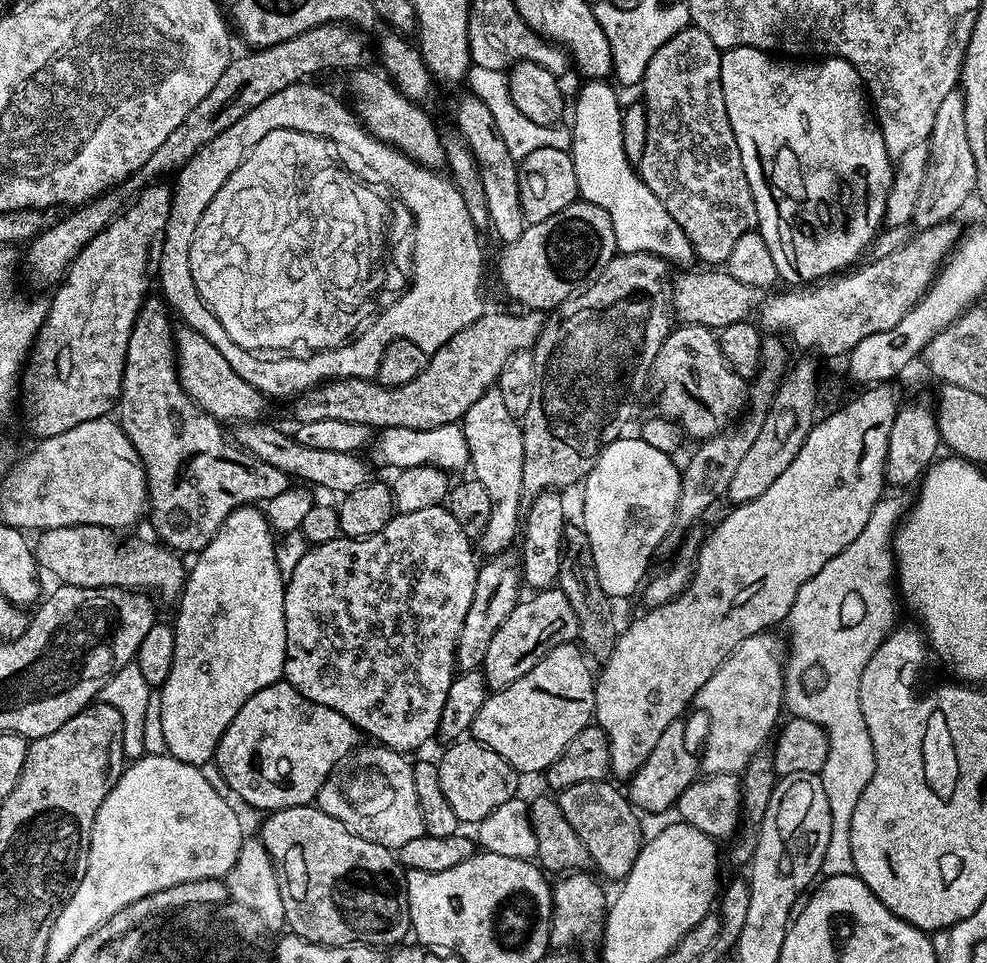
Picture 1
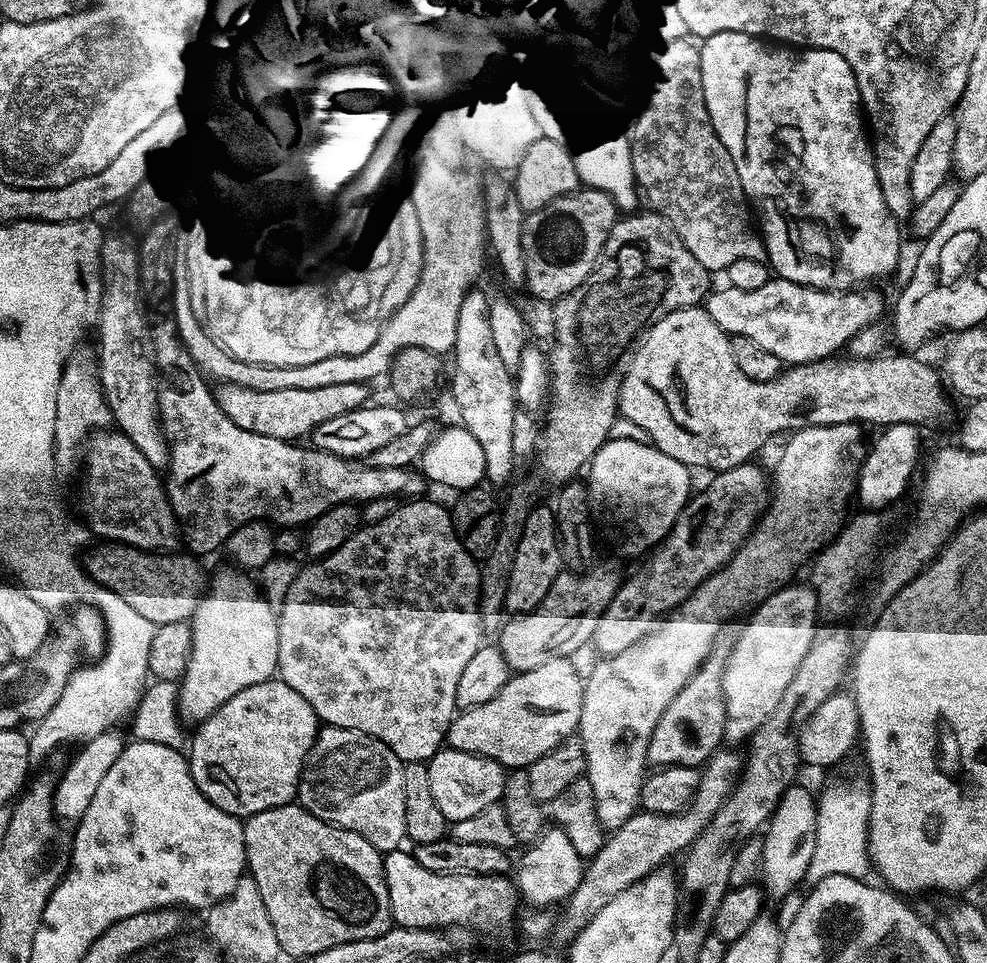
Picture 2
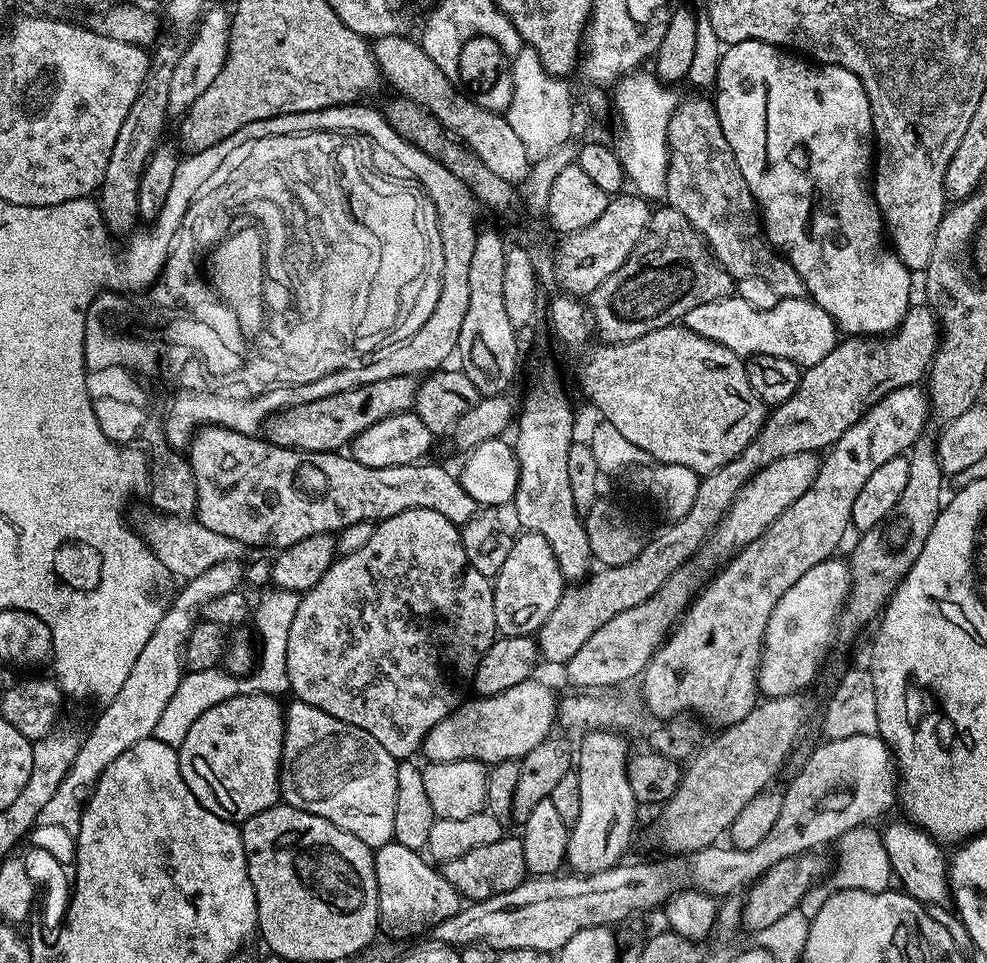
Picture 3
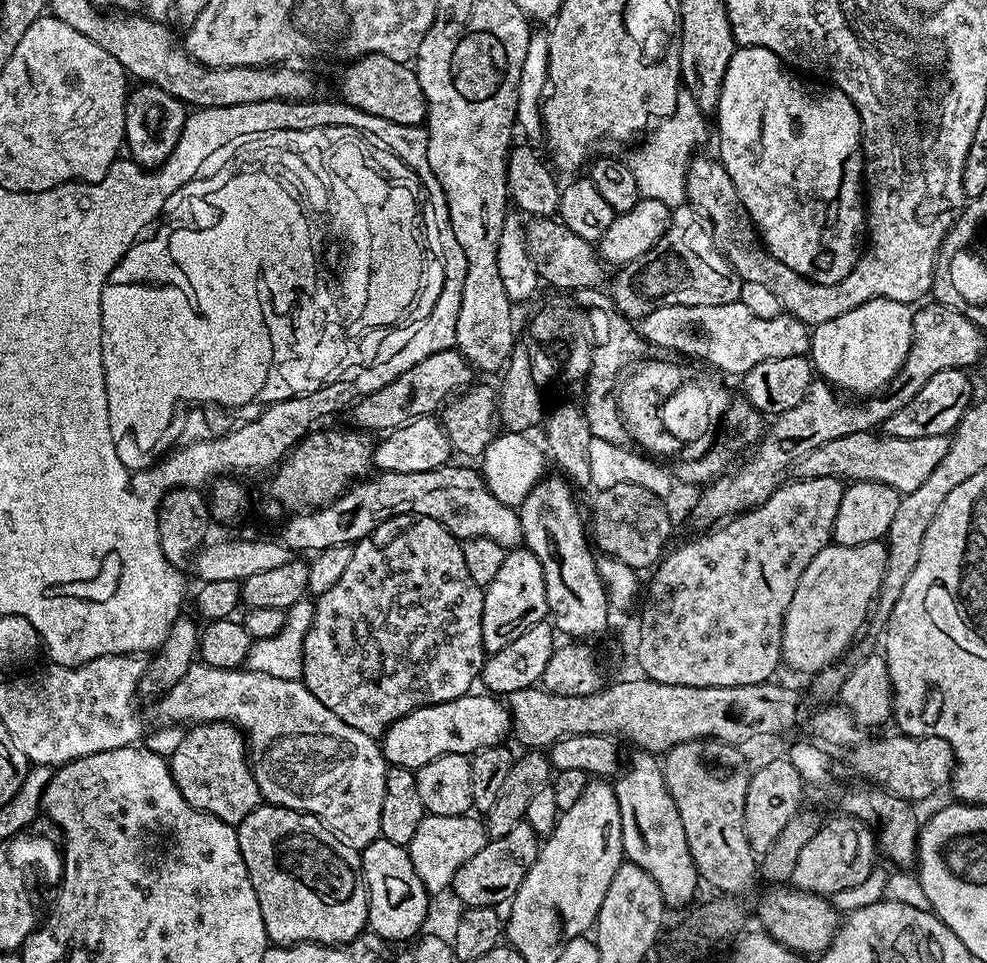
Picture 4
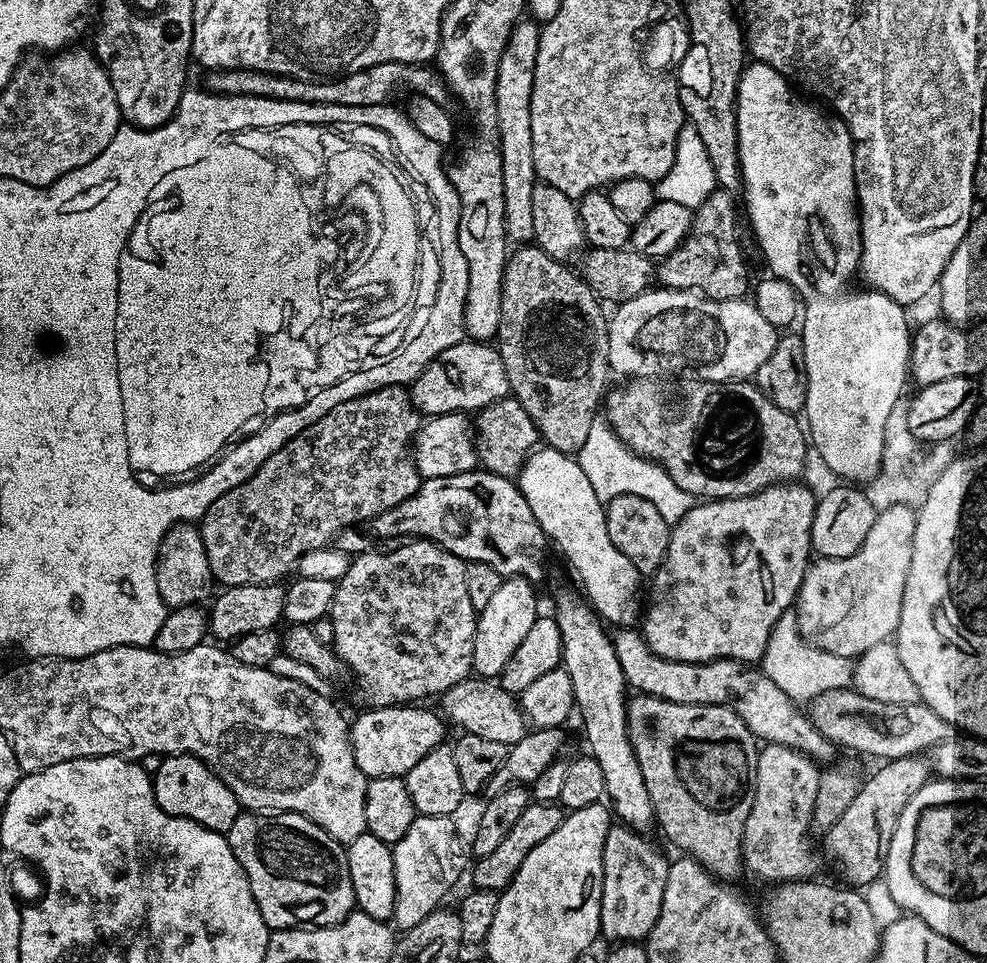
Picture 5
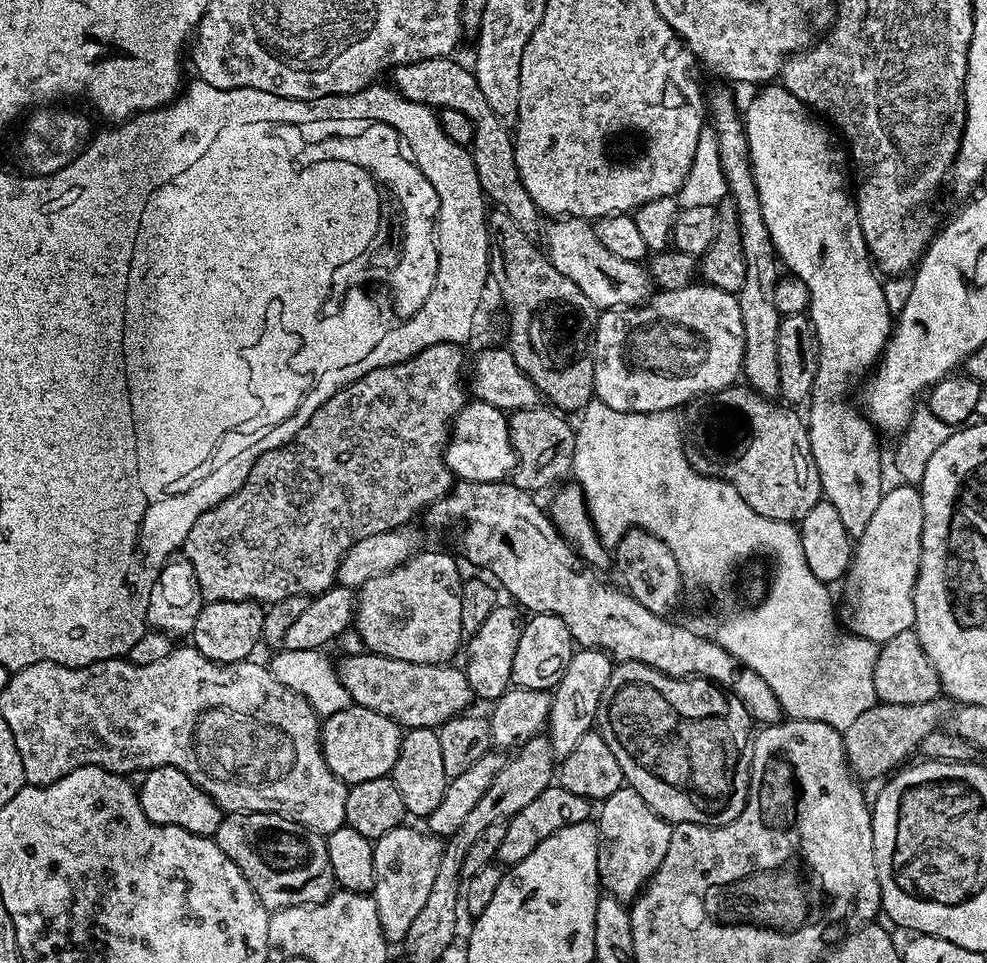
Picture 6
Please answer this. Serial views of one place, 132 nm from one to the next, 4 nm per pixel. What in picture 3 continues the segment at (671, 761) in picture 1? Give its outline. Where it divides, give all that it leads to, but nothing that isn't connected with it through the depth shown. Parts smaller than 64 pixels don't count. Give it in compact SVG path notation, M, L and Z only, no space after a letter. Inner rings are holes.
M920 384L902 386L890 394L886 394L842 438L838 438L826 455L821 459L818 478L802 498L794 502L774 518L774 522L754 542L740 549L723 568L719 569L696 593L684 615L676 622L675 628L669 632L654 650L648 665L639 677L638 685L644 691L644 700L656 718L671 718L684 713L691 713L705 725L713 724L713 729L729 728L734 722L742 722L746 714L758 703L756 679L760 669L760 655L764 649L764 631L766 622L770 622L770 614L774 614L774 606L810 566L818 566L818 562L833 559L837 555L836 547L850 532L854 498L858 498L858 490L866 486L870 474L890 462L890 458L903 456L916 445L917 440L925 435L924 428L930 421L930 405L927 391Z

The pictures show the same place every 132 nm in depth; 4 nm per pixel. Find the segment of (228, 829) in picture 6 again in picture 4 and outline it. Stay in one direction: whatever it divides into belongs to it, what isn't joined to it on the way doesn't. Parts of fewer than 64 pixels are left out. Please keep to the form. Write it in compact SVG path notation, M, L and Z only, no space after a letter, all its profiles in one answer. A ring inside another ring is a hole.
M261 803L259 808L248 812L246 818L236 828L238 834L238 846L242 854L242 862L246 862L246 870L250 874L250 882L254 886L254 894L258 894L258 906L262 906L262 922L266 926L266 934L269 941L276 946L290 944L348 944L358 935L365 931L368 923L368 887L364 881L364 871L360 865L360 852L355 848L346 846L326 830L326 826L317 816L311 816L305 812L295 812L289 808L280 808L276 804Z

